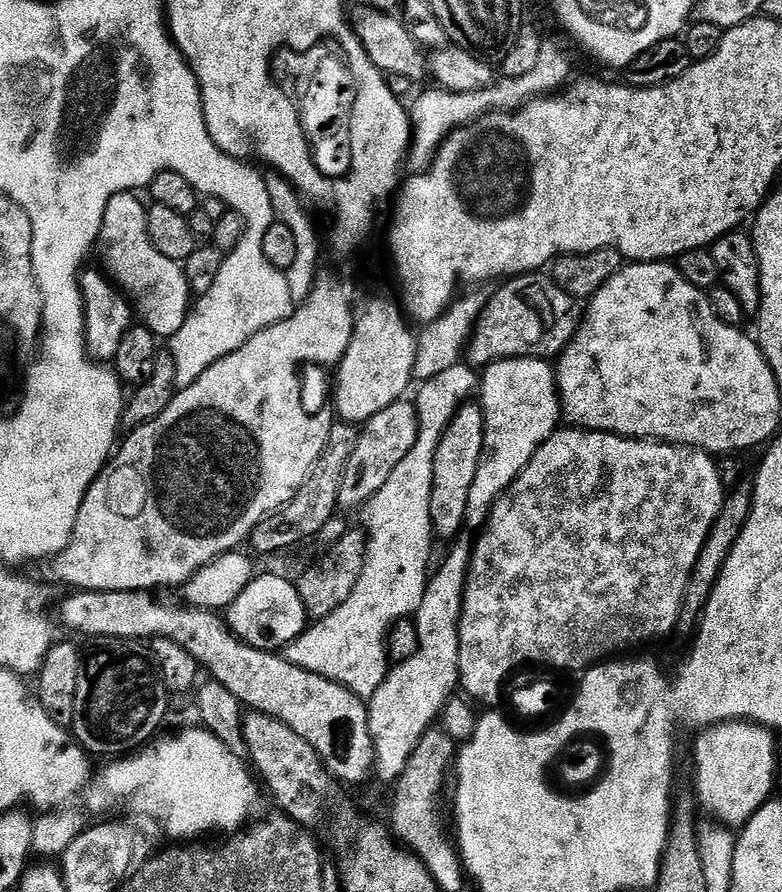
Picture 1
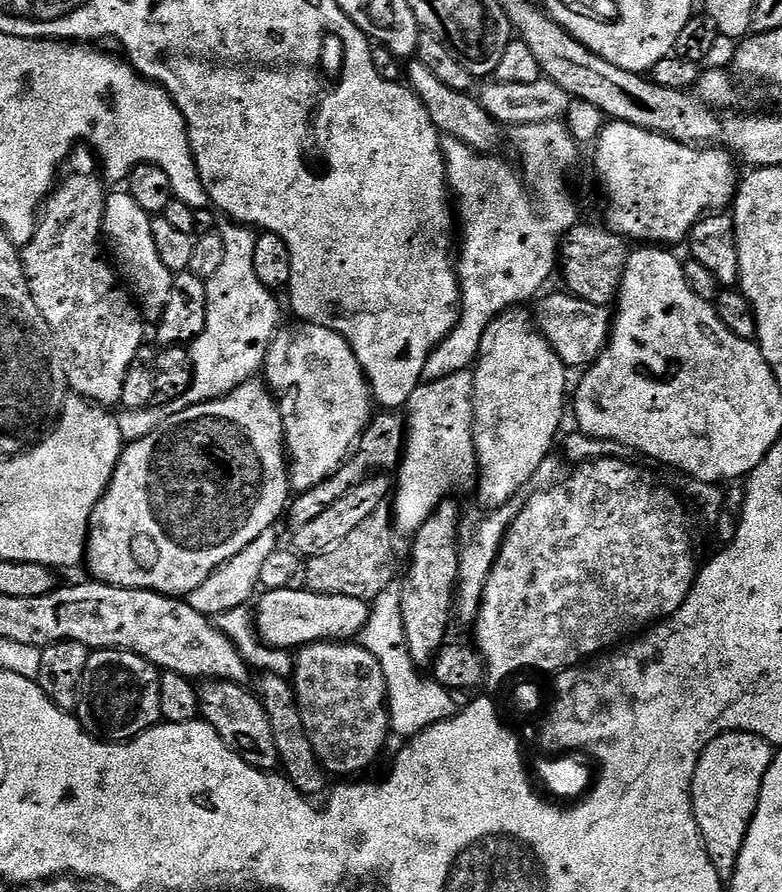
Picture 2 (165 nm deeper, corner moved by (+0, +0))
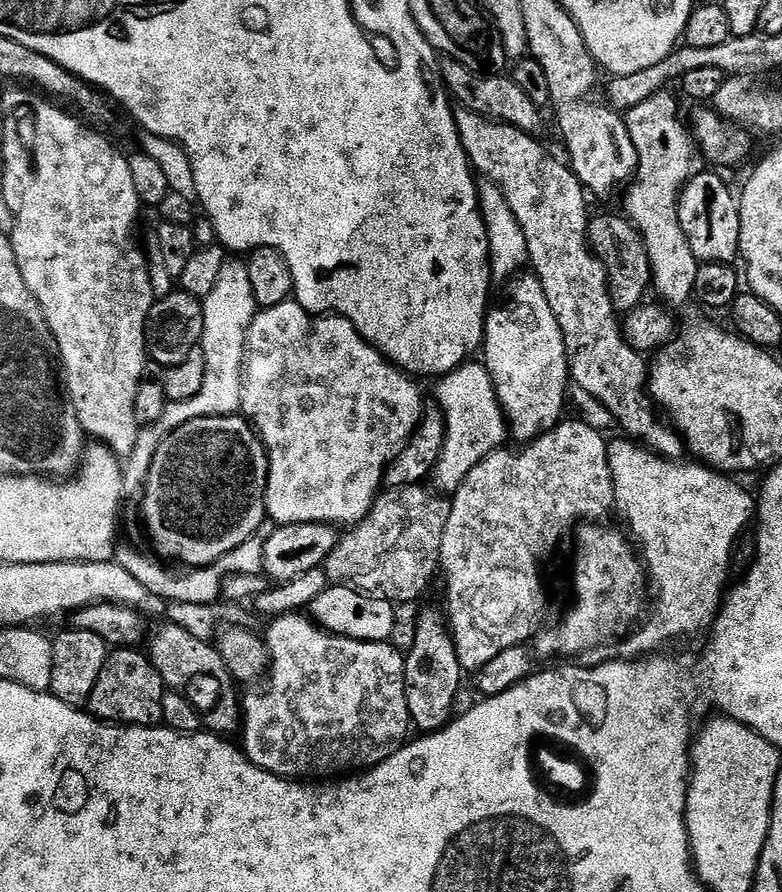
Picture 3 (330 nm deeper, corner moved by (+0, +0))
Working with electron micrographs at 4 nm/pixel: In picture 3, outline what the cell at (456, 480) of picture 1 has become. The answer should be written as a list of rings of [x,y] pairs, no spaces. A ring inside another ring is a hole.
[[[422,613],[412,636],[412,645],[406,648],[404,658],[404,697],[411,727],[415,731],[417,728],[417,733],[436,732],[453,719],[456,695],[462,690],[460,676],[460,659],[448,631],[445,613]]]

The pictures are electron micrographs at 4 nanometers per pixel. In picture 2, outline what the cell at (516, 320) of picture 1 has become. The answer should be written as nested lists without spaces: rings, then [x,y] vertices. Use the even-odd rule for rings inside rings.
[[[567,290],[559,291],[552,293],[549,291],[539,301],[539,303],[541,302],[540,309],[535,309],[534,315],[544,337],[550,342],[564,367],[569,370],[587,369],[604,353],[604,347],[609,342],[614,319],[613,309],[606,304],[586,302]]]

